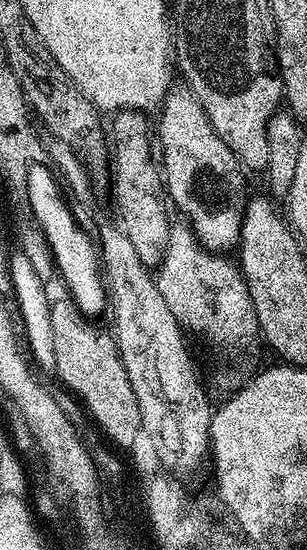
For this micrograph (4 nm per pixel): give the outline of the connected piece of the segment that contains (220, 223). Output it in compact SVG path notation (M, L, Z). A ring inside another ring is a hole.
M173 88L164 99L164 104L159 110L160 116L160 141L158 137L158 149L164 152L162 157L162 180L169 202L192 224L191 236L199 241L209 253L227 254L227 249L235 250L240 244L240 228L244 222L244 176L242 168L236 156L218 139L210 119L203 107L197 103L195 97L187 88Z

